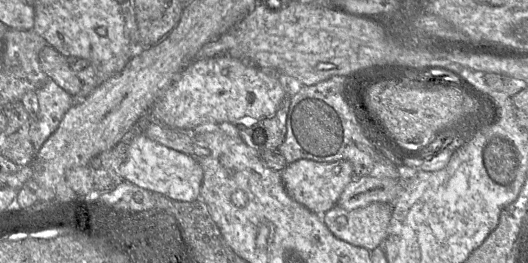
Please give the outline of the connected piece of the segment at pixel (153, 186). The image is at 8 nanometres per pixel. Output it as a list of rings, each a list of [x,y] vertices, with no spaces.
[[[130,130],[125,140],[128,140],[128,152],[120,166],[120,175],[124,180],[173,200],[191,202],[200,197],[203,169],[196,159],[168,148],[150,139],[144,133],[137,134]]]

